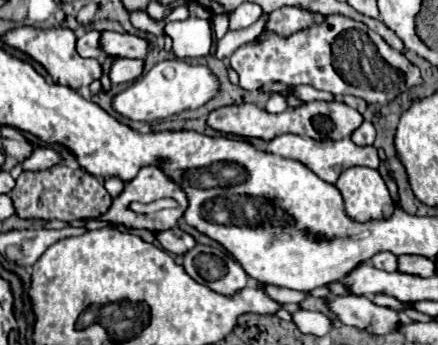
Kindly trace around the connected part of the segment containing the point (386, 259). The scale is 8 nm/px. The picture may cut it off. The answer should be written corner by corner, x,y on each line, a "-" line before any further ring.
380,252
376,256
372,256
370,260
376,268
384,268
386,272
396,272
396,256
390,252

